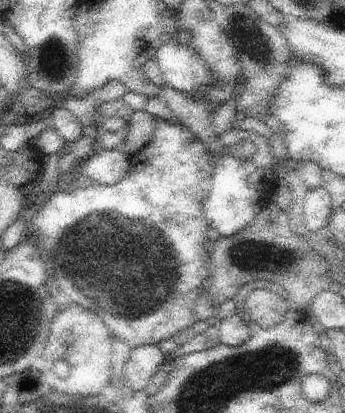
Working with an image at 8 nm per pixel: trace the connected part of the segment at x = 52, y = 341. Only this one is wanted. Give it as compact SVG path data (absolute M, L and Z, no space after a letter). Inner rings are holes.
M71 303L63 310L57 311L50 325L48 342L43 350L45 365L43 377L53 391L79 397L105 394L103 387L109 383L109 351L111 351L112 332L103 323L95 311L89 311L77 303ZM57 361L67 361L71 367L71 375L67 379L59 379L53 373Z

